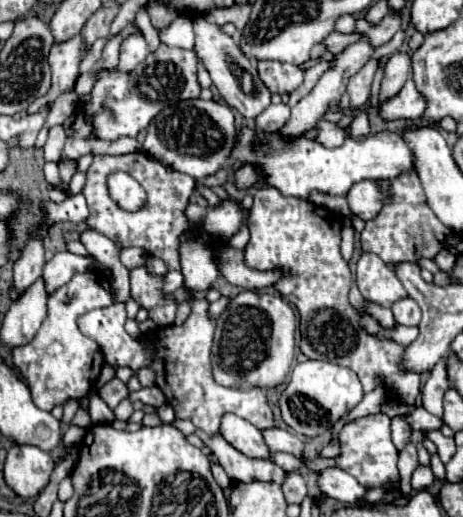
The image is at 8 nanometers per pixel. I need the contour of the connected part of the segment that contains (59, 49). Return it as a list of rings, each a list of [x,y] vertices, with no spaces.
[[[81,35],[71,37],[63,43],[53,43],[51,51],[49,51],[49,67],[51,67],[51,87],[49,91],[41,97],[35,99],[27,113],[35,113],[35,109],[39,109],[39,105],[43,103],[51,103],[55,101],[55,97],[59,93],[63,93],[65,89],[71,89],[77,77],[77,67],[79,61],[85,57],[87,53],[81,49]]]

